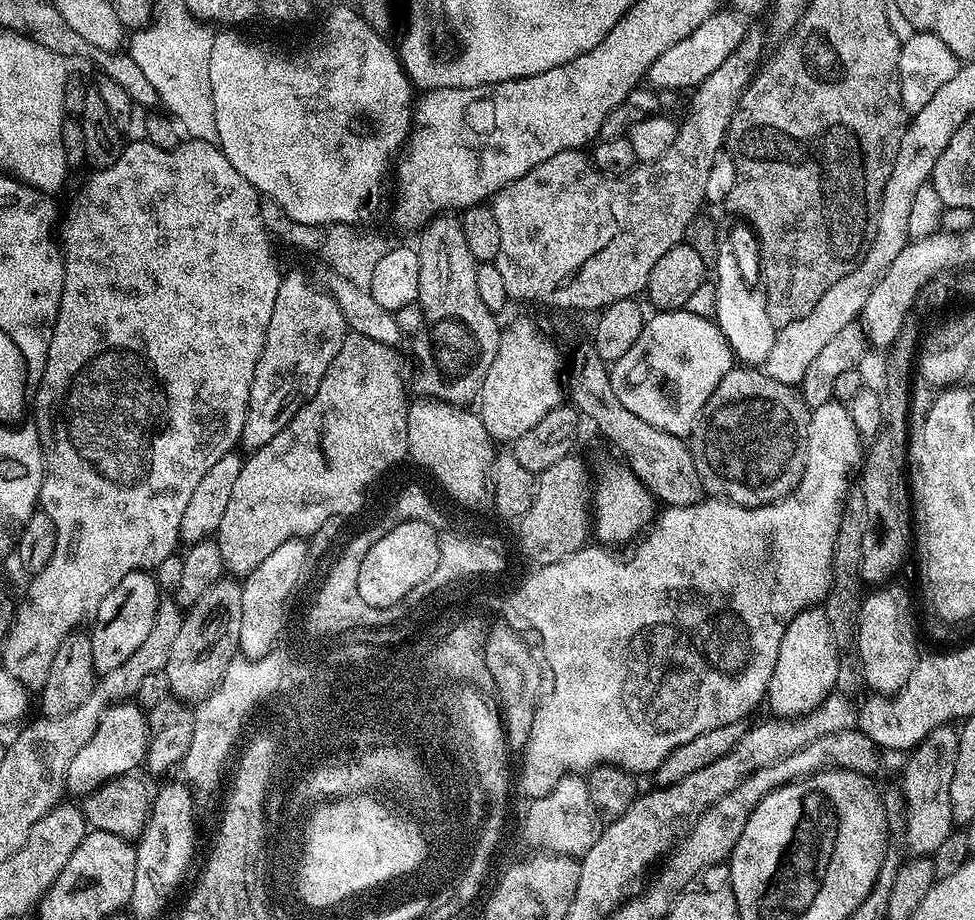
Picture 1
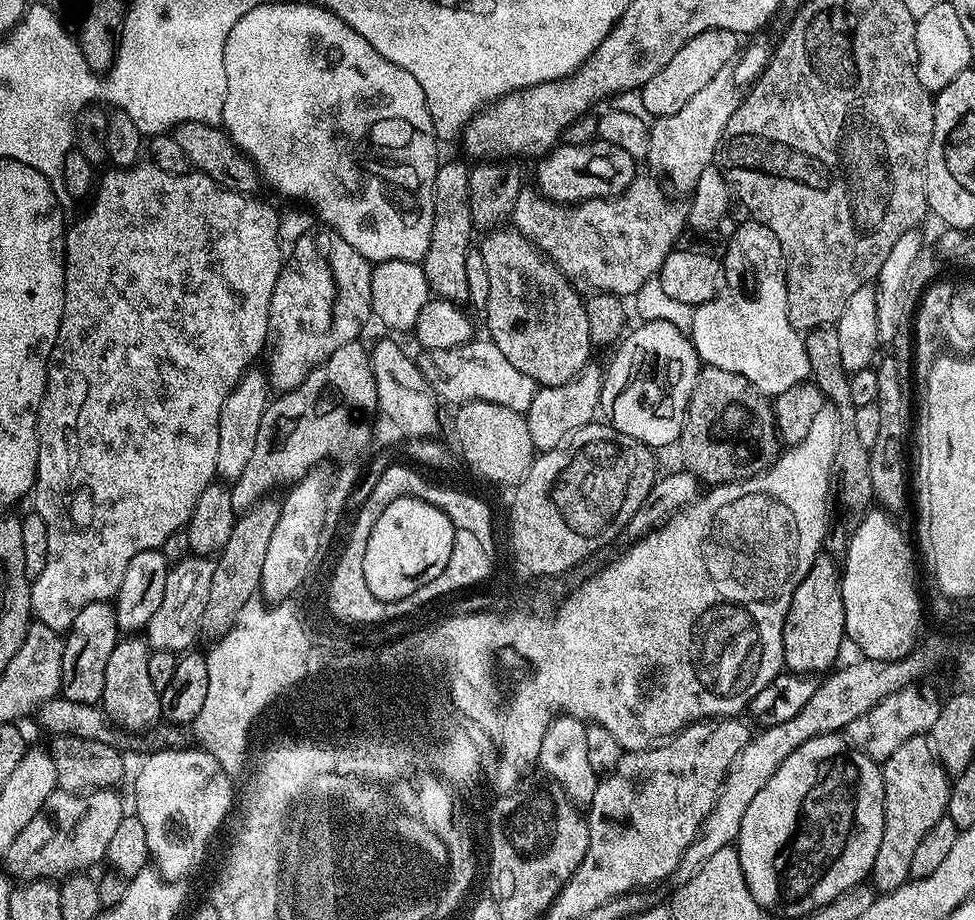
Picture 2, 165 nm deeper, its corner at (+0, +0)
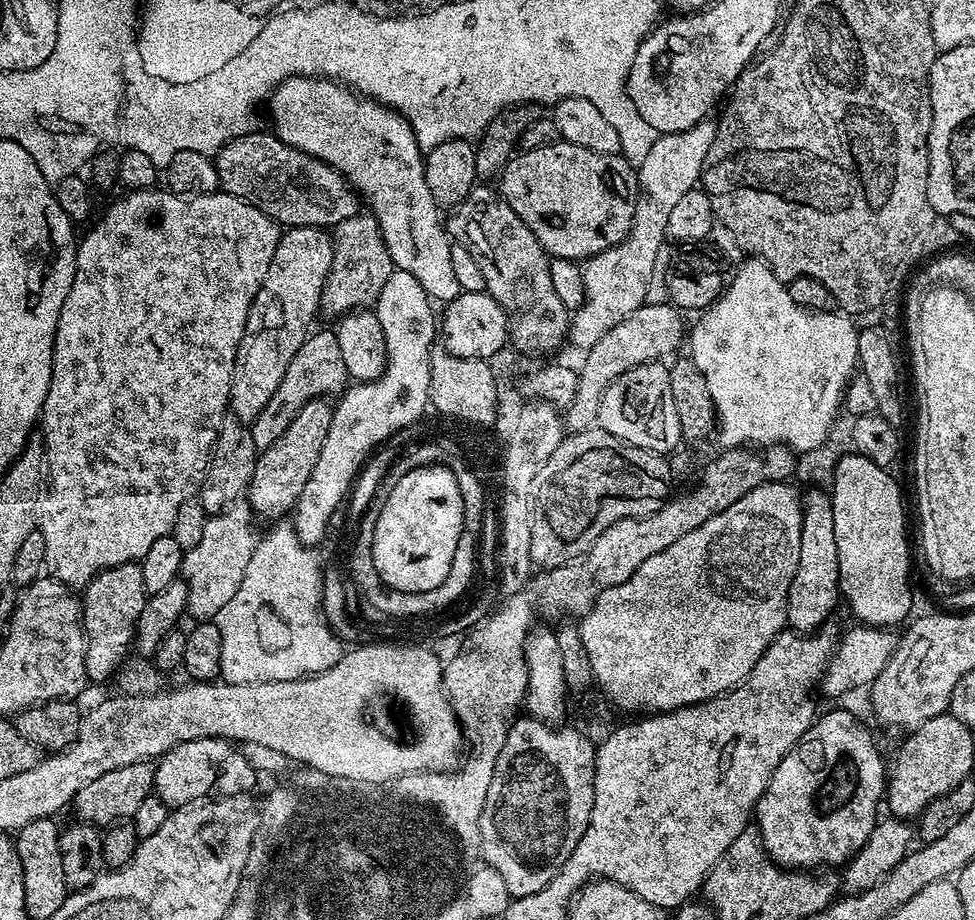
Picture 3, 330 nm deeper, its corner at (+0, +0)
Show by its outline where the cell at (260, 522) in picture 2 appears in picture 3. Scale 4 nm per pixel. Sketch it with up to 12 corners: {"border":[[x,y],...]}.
{"border":[[306,401],[257,455],[246,498],[279,521],[295,509],[333,405]]}

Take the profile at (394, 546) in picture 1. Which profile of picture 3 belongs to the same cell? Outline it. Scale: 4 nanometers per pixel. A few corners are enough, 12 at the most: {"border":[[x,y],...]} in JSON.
{"border":[[410,468],[379,505],[376,564],[394,590],[450,572],[460,494]]}

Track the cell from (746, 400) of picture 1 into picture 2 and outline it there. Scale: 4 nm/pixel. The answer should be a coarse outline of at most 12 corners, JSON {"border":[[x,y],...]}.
{"border":[[701,367],[678,441],[705,485],[782,451],[773,401]]}

